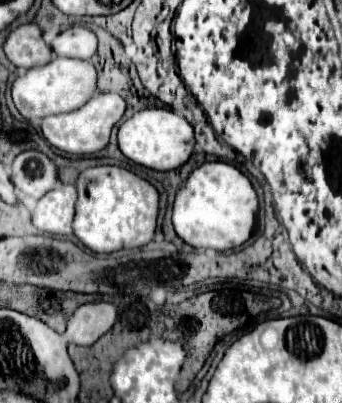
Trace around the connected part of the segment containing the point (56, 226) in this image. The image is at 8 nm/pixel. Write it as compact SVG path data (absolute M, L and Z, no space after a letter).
M63 184L47 192L37 202L37 208L33 212L33 224L45 234L71 236L75 202L77 202L77 190L73 184Z

